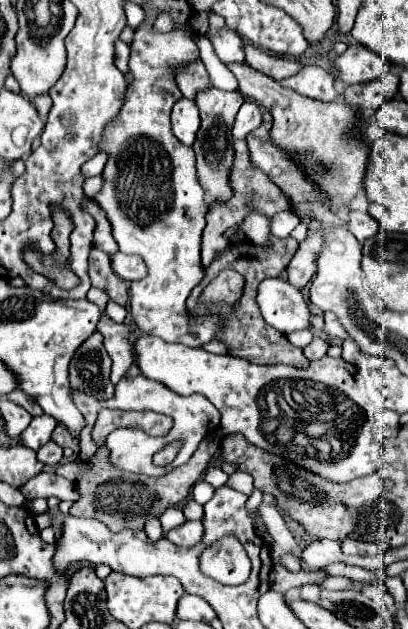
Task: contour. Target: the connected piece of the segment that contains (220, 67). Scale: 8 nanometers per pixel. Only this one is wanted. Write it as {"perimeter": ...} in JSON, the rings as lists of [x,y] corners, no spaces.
{"perimeter":[[[198,34],[193,35],[193,40],[199,43],[200,59],[209,73],[211,85],[217,89],[223,89],[223,91],[237,91],[237,79],[233,77],[233,73],[229,69],[225,69],[225,65],[213,51],[211,43],[204,36]]]}

